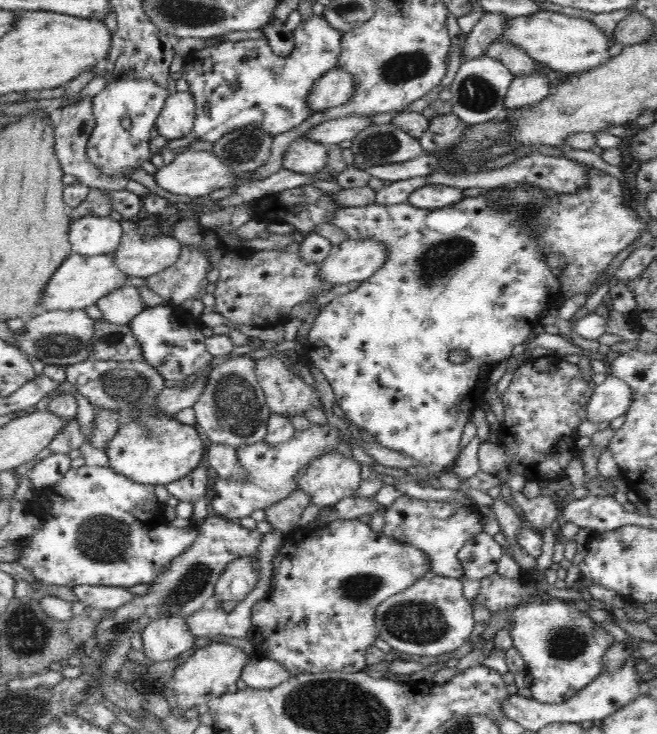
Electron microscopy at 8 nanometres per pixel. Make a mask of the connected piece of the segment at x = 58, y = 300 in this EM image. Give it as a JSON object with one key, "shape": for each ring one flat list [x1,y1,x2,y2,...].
{"shape":[[112,252,98,256,72,253,62,261,57,271,48,279,44,294,42,294,42,303,39,306,42,311,46,312,85,309,95,304,96,300,100,300,102,296,106,296,108,292,114,292,116,288,124,288,129,277,117,267]]}

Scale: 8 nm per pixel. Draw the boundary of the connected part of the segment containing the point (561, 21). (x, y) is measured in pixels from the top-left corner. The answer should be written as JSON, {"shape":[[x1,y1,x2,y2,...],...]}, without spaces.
{"shape":[[541,11,528,16,510,17,508,19,508,28,504,30,504,34,498,40,508,41,508,43,522,49,528,54,538,65,547,66,556,72,580,74,596,69,610,59,608,54,609,42,615,43,613,36,606,36,600,29,590,20,582,18,573,18,565,16,558,12]]}

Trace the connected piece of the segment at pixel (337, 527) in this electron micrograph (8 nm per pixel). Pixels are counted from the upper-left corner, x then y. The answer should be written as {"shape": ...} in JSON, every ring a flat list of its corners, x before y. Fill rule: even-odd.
{"shape":[[334,520,324,528,308,529,298,528,298,530,290,531,285,534,284,544,281,550,278,550,274,560,272,560,274,578,271,580,269,591,264,598,258,600,251,608,252,625,256,627,256,631,262,633,262,640,260,646,256,648,256,656,267,658,268,660,275,660,285,667,288,672,292,674,304,673,319,673,330,671,342,671,347,673,355,673,364,670,368,665,366,662,366,651,374,644,378,638,378,629,374,625,374,613,376,607,383,603,384,600,389,599,390,596,397,595,399,592,405,591,406,588,412,586,418,579,427,576,428,572,432,571,432,563,422,553,419,548,414,547,404,541,398,541,394,538,383,536,381,533,374,532,369,525,362,524,360,520]]}

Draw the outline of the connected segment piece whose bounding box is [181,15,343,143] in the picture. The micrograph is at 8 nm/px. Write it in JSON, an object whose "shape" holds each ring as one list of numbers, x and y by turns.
{"shape":[[315,17,300,25,294,32,294,50,290,56,278,57,272,51,269,42,264,39,240,40,240,42,221,41,215,46,208,46,202,50,194,50,186,57,181,70,182,79,190,84,188,92,195,102,194,134,200,142,216,143,216,140,224,138,226,134,235,129,240,129,248,124,254,124,260,130,272,136,288,132,292,128,301,125,311,112,307,105,310,90,314,88,314,82,320,80,326,72,334,70,338,66,338,58,342,52,342,32,335,30,323,17]]}

